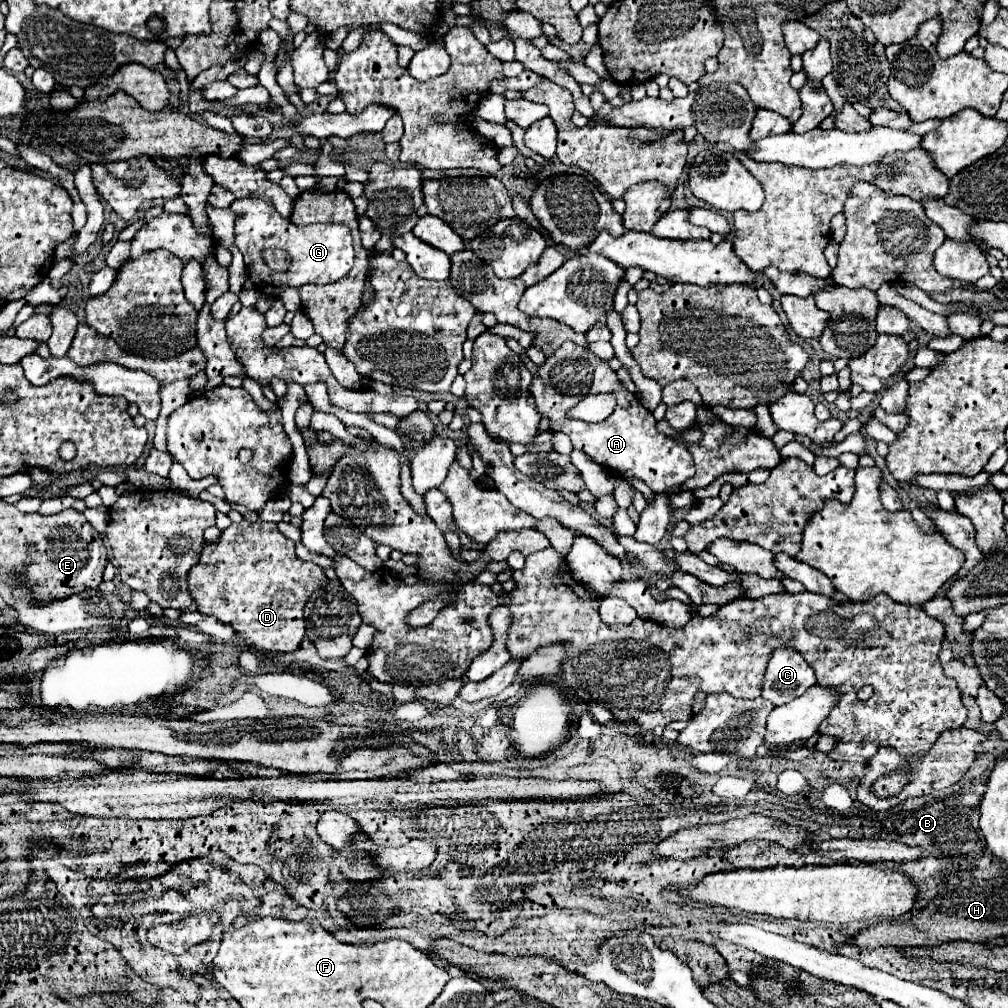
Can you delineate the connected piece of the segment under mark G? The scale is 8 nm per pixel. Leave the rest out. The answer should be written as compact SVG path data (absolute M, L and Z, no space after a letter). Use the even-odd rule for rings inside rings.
M237 198L229 210L237 214L235 220L235 246L245 258L249 280L257 286L263 296L279 296L289 286L303 284L331 284L343 278L353 268L353 246L351 232L345 224L311 224L311 226L295 226L287 218L279 216L277 210L259 198ZM281 248L289 252L293 258L291 268L287 272L273 272L263 262L263 250Z

